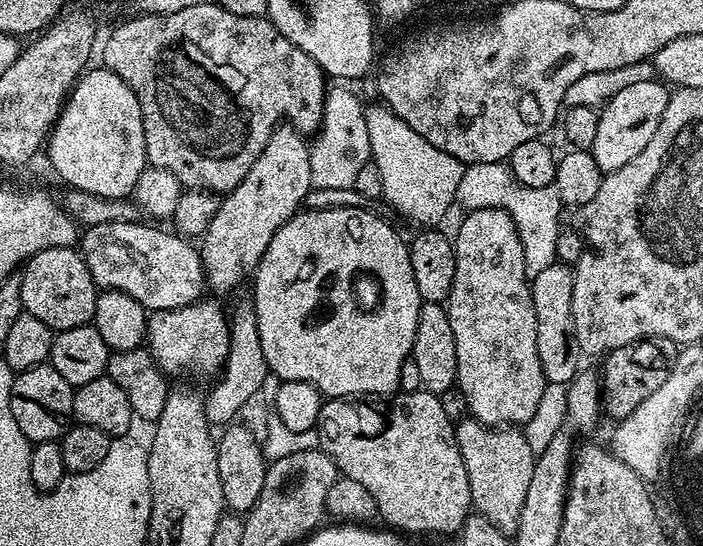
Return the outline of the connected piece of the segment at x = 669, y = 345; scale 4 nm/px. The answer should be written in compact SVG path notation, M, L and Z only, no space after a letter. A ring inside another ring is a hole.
M652 336L637 344L620 347L607 353L604 372L601 371L602 406L605 413L621 420L638 408L673 372L680 346L672 339Z

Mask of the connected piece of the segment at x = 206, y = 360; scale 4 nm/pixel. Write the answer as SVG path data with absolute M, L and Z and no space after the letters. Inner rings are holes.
M201 298L194 304L151 313L148 317L146 347L158 366L169 378L184 376L187 372L201 372L215 377L224 366L230 346L229 317L209 298Z

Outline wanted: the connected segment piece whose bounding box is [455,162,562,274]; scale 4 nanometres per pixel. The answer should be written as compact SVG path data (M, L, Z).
M507 163L469 164L464 169L462 180L458 185L455 203L464 210L474 208L501 208L514 218L516 228L520 231L520 241L524 250L524 261L529 273L535 274L557 263L556 247L562 231L560 211L562 205L555 187L531 188L522 186L514 178Z

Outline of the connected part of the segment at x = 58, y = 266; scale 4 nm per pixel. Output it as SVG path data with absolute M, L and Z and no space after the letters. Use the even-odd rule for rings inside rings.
M51 248L34 254L19 273L24 311L42 318L56 332L93 323L98 289L83 255L76 248Z

